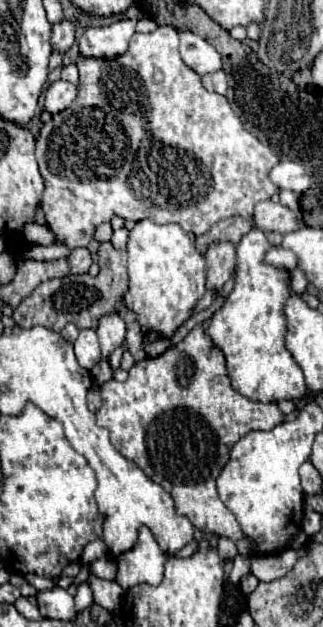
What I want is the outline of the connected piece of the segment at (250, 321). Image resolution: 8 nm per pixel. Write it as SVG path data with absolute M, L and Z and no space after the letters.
M258 228L250 230L236 246L234 264L234 290L226 296L224 304L210 318L206 336L212 338L216 348L222 348L226 358L232 388L254 402L276 404L280 400L300 400L306 396L302 368L286 348L286 314L284 306L294 294L290 274L264 262L268 250L266 234Z

